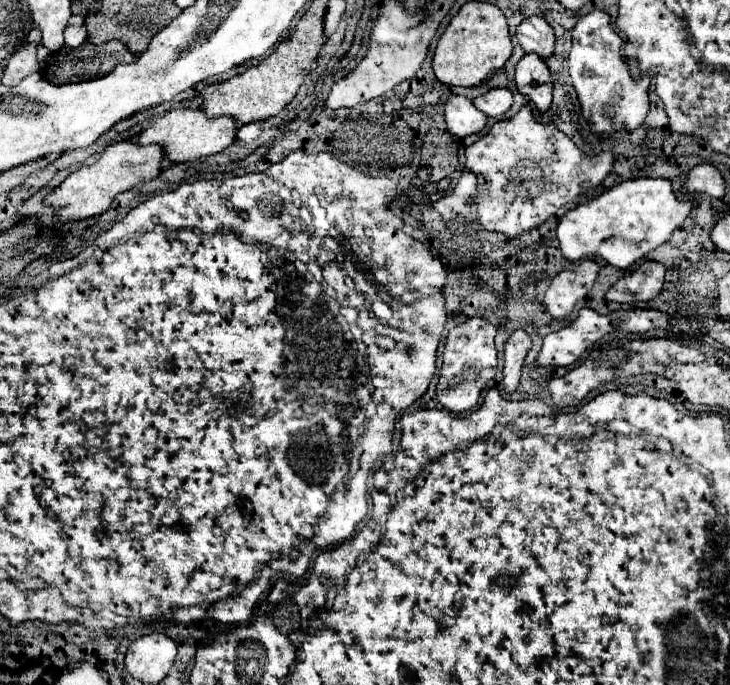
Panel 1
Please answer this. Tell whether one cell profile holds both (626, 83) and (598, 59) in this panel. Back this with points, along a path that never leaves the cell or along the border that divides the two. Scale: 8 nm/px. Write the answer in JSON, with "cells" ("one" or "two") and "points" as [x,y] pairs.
{"cells":"one","points":[[611,70]]}

